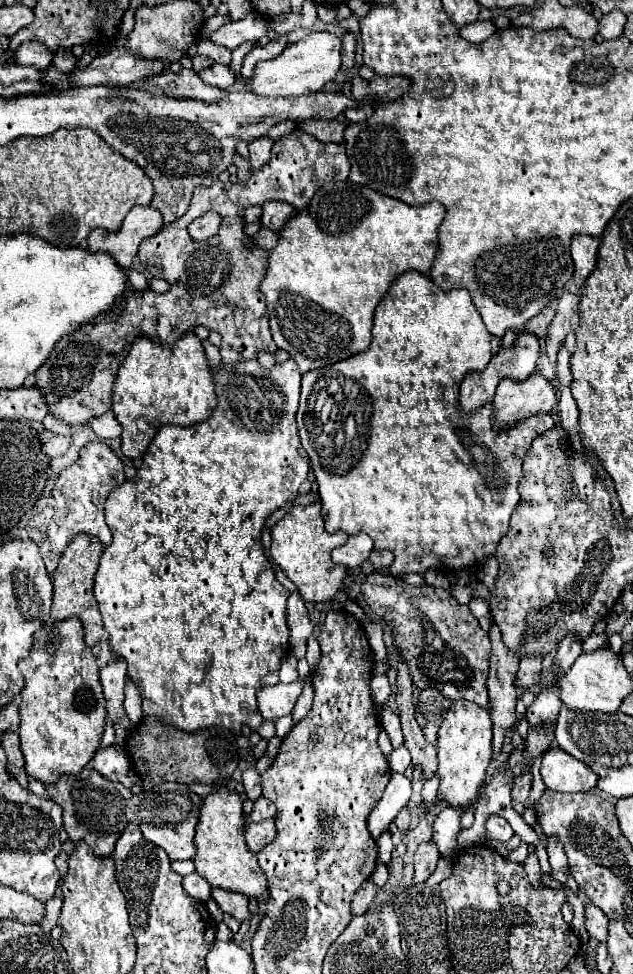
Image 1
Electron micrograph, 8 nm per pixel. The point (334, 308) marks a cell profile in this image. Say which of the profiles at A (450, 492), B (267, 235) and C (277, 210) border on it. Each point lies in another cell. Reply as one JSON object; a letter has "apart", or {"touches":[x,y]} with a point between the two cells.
{"A":{"touches":[372,323]},"B":{"touches":[277,241]},"C":{"touches":[285,221]}}

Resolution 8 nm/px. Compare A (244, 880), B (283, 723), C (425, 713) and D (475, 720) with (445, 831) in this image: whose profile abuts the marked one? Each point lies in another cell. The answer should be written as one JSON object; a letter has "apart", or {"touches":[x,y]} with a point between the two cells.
{"A":"apart","B":"apart","C":"apart","D":{"touches":[458,814]}}

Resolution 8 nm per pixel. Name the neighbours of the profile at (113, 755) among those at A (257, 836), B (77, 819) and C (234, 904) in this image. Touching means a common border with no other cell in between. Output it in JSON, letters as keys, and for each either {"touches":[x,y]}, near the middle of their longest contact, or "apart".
{"A":"apart","B":{"touches":[99,773]},"C":"apart"}

